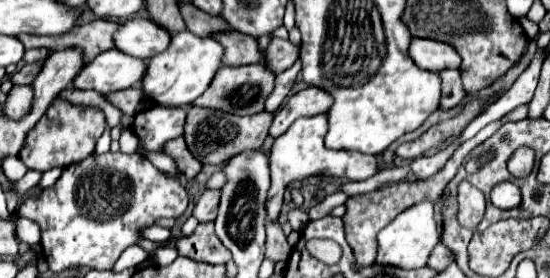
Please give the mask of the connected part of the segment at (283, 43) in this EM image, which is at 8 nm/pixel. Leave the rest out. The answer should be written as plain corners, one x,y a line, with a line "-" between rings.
275,37
267,47
267,67
273,69
275,73
281,73
299,59
299,53
301,53
301,45
291,45
289,39

